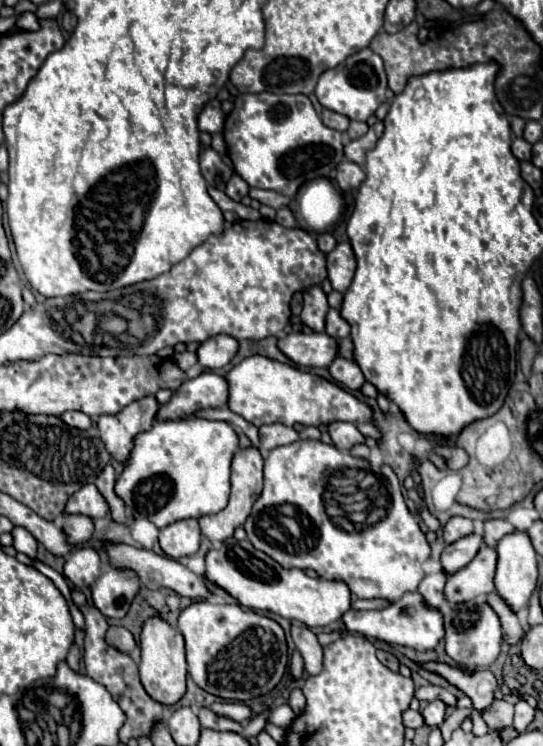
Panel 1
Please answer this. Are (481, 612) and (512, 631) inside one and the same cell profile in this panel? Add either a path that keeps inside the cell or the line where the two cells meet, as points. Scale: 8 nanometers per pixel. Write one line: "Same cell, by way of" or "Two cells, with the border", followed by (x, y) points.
Two cells, with the border (484, 600), (499, 616), (504, 641)

